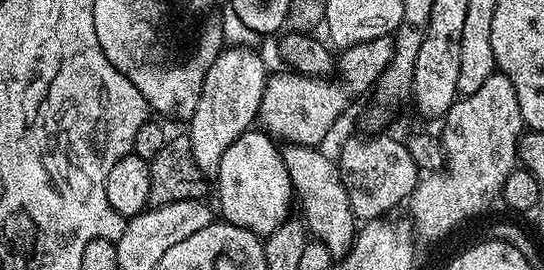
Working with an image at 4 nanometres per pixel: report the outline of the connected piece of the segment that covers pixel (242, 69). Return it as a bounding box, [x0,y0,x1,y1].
[188,46,267,176]

